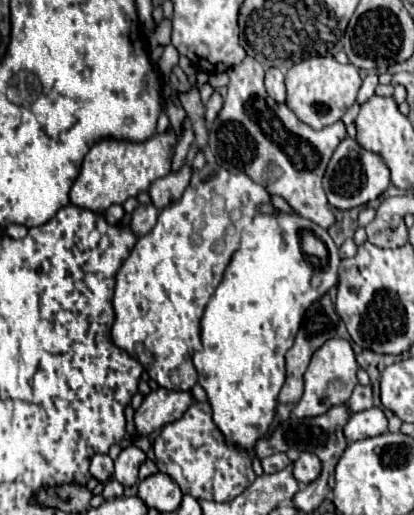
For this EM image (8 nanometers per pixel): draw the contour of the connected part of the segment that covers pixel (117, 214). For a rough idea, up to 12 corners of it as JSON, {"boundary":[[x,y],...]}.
{"boundary":[[112,205],[106,210],[109,224],[118,224],[125,215],[122,205]]}

